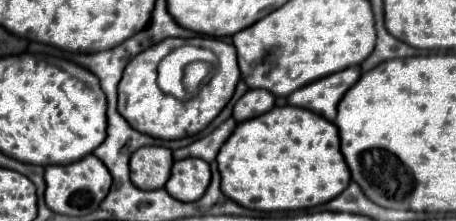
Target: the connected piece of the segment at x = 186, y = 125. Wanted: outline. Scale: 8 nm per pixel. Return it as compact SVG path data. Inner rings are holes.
M191 37L191 39L165 39L149 49L145 49L143 53L139 53L137 57L133 57L133 61L129 61L129 65L123 71L123 79L119 83L119 113L121 117L139 133L145 133L149 137L155 139L181 139L181 137L191 137L201 133L219 113L221 109L229 103L229 99L233 97L235 85L239 81L239 67L237 67L237 55L233 45L225 43L225 41L217 41L217 39L209 39L209 37ZM181 45L197 45L197 47L205 47L211 49L217 57L216 67L205 62L193 62L185 67L184 82L187 82L189 91L197 91L199 83L201 83L212 70L215 70L215 77L203 85L203 89L199 91L197 97L189 99L189 101L179 101L171 95L165 95L159 87L157 87L157 65L159 61L169 55L175 47Z

